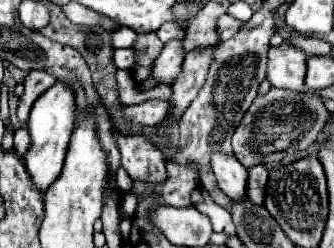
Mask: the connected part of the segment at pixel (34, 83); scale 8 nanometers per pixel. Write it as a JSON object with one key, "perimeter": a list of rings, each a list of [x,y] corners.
{"perimeter":[[[30,70],[28,76],[24,78],[24,94],[20,96],[20,104],[18,104],[18,118],[22,122],[28,120],[30,108],[36,102],[36,98],[48,90],[52,84],[56,82],[56,78],[44,70]]]}

